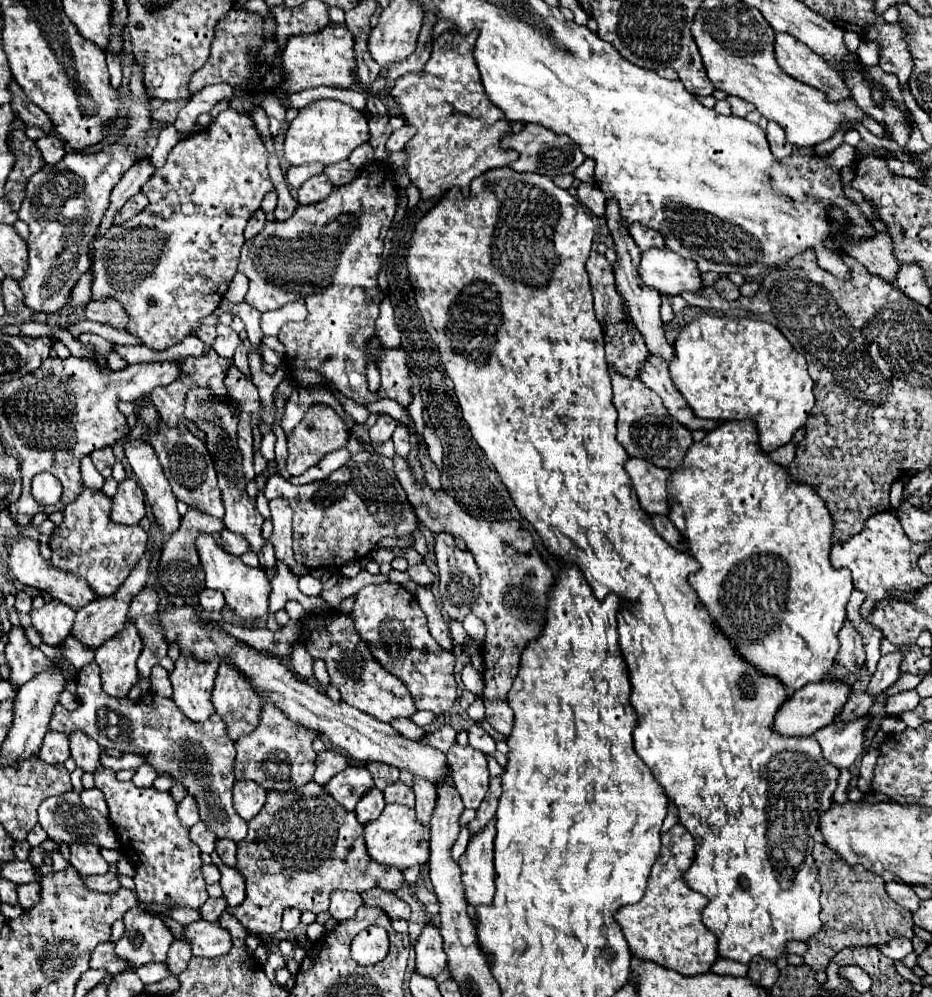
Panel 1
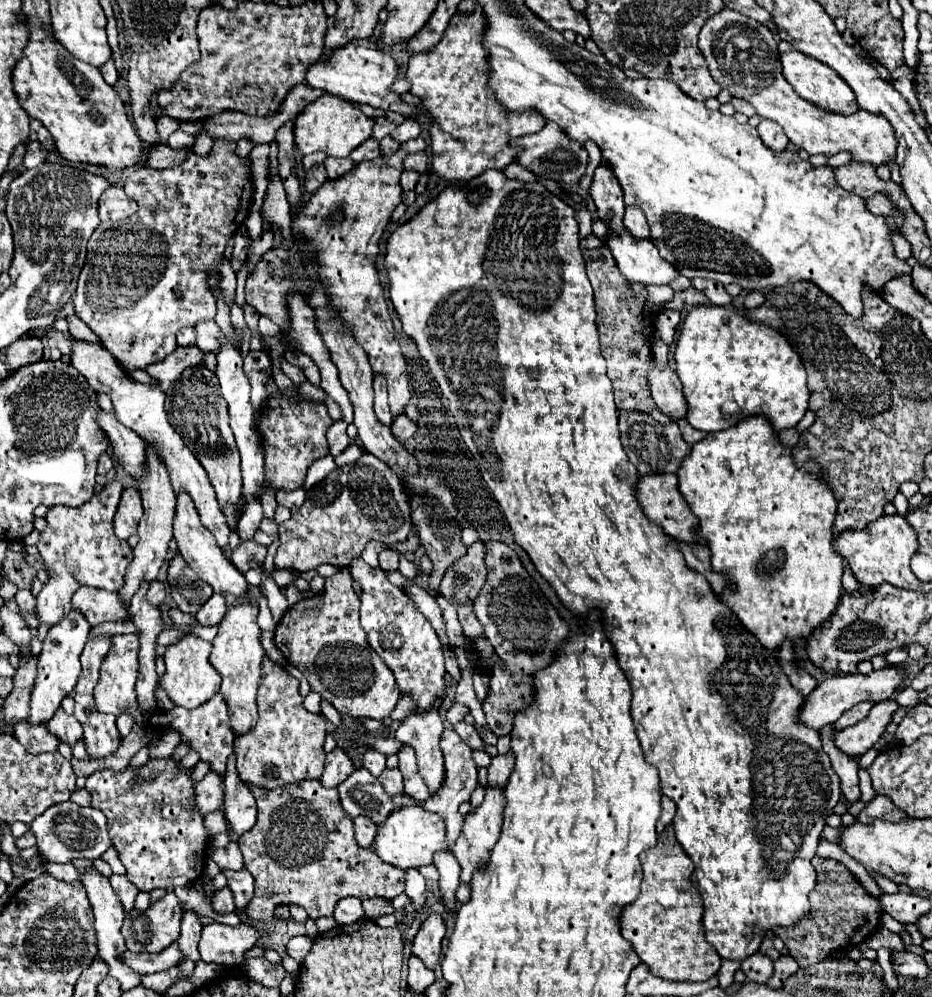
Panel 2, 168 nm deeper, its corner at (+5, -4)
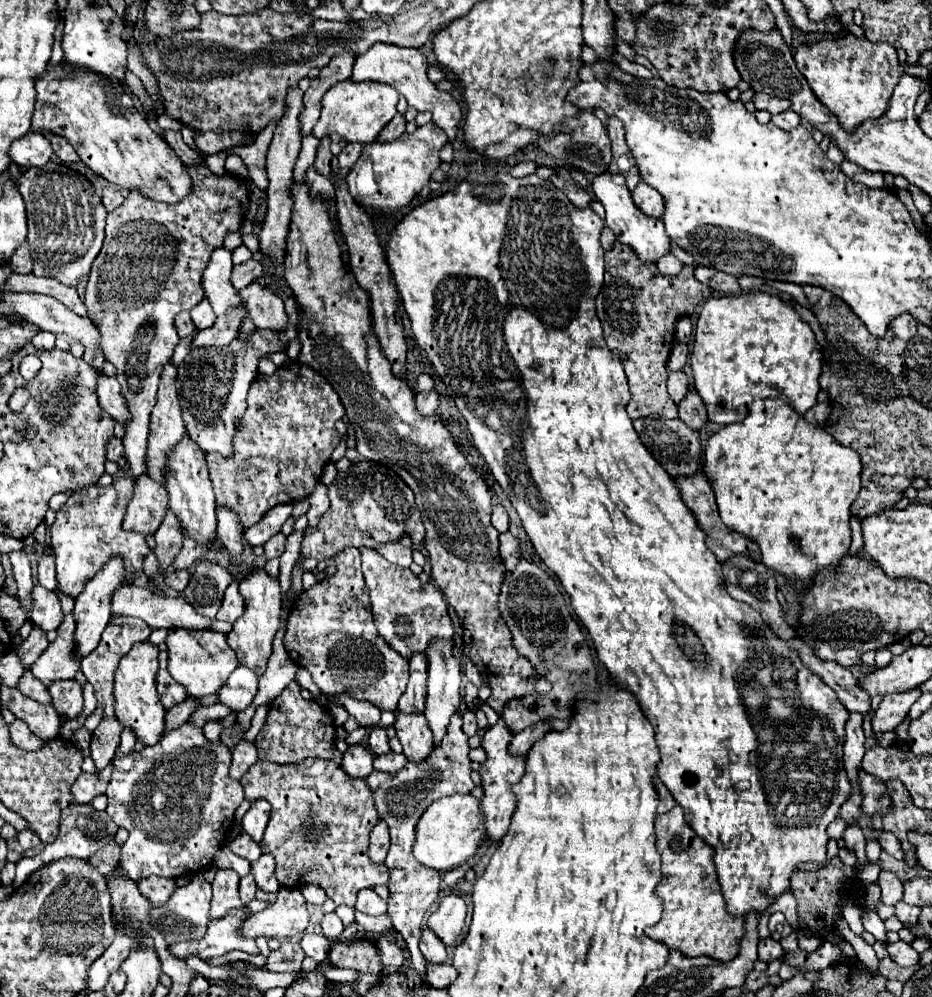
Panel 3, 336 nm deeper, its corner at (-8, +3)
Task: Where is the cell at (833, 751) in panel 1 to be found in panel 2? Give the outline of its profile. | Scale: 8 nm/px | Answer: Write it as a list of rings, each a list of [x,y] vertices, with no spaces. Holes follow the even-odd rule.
[[[886,699],[886,701],[876,703],[870,709],[866,719],[834,733],[836,745],[850,757],[864,755],[886,731],[886,725],[892,721],[892,715],[896,713],[896,709],[898,709],[898,705],[894,699]]]

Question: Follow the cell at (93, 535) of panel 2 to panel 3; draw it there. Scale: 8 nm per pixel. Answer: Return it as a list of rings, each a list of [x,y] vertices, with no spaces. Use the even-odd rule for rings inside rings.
[[[129,476],[117,478],[111,486],[103,488],[93,484],[83,492],[73,492],[63,508],[57,510],[55,524],[51,526],[51,546],[55,550],[57,564],[57,588],[77,598],[85,584],[107,564],[107,560],[119,556],[123,560],[123,580],[133,582],[135,572],[143,572],[143,560],[149,554],[145,536],[123,532],[123,516],[133,496],[133,480]]]

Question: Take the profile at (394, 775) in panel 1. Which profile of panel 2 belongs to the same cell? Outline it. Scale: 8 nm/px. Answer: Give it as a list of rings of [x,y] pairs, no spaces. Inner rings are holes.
[[[368,749],[364,753],[364,761],[362,761],[362,767],[368,769],[372,775],[380,775],[384,769],[386,769],[386,757],[382,753],[378,753],[376,749]]]

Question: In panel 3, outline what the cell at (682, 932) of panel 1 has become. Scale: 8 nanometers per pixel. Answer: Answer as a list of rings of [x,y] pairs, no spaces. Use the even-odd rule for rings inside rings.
[[[679,806],[663,816],[657,816],[655,828],[657,850],[663,862],[663,878],[655,892],[663,900],[663,916],[653,928],[647,928],[645,934],[665,944],[669,950],[679,950],[687,958],[709,956],[719,962],[733,960],[739,950],[739,940],[743,938],[743,920],[727,916],[715,866],[711,864],[713,848],[695,836]]]

